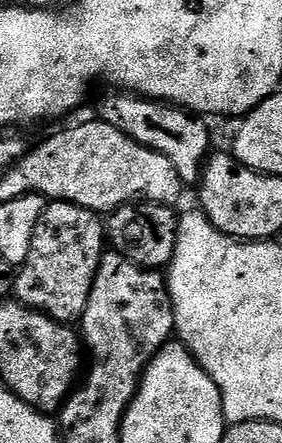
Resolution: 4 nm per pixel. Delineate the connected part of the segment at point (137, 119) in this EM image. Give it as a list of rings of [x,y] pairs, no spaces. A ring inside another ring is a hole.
[[[119,90],[114,94],[116,96],[105,97],[103,105],[99,108],[98,115],[102,120],[109,126],[119,128],[138,144],[144,144],[146,148],[165,154],[165,158],[173,162],[184,185],[198,185],[203,174],[203,166],[212,151],[211,132],[207,129],[208,121],[184,109],[157,100],[148,100],[126,90]]]

